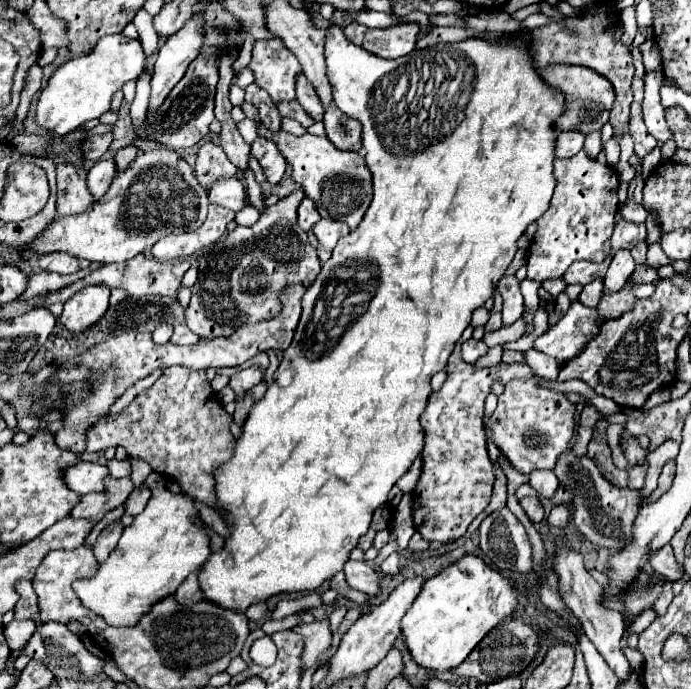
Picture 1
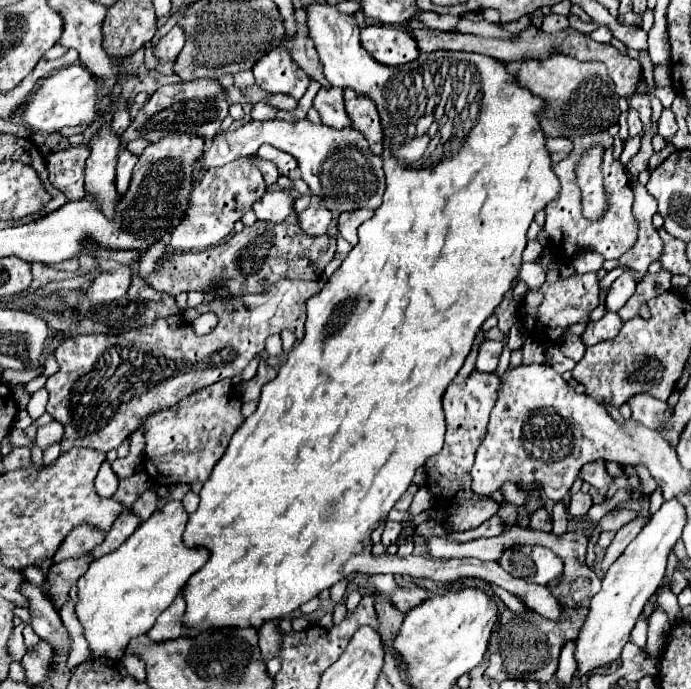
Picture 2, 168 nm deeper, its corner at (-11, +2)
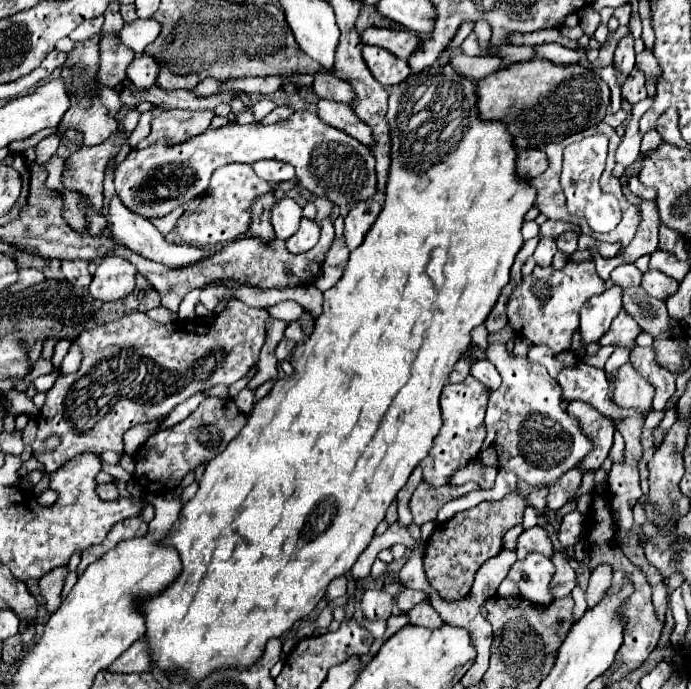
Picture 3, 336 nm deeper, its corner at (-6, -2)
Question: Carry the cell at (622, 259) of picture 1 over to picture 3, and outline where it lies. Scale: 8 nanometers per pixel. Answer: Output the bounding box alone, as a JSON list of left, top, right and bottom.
[581,286,623,344]

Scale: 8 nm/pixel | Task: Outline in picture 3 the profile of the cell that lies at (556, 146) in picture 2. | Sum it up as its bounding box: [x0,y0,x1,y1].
[519,148,547,178]

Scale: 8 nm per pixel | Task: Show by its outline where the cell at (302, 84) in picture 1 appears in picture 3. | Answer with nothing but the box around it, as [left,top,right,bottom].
[317,100,373,146]

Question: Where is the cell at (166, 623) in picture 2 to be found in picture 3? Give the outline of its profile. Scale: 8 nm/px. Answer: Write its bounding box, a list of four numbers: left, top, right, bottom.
[109,638,151,672]

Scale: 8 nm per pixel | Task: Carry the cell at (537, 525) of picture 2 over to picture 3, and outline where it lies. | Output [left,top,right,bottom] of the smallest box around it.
[517,526,553,558]

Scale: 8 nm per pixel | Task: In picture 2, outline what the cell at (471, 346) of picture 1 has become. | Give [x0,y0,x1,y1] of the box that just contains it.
[476,340,502,372]

